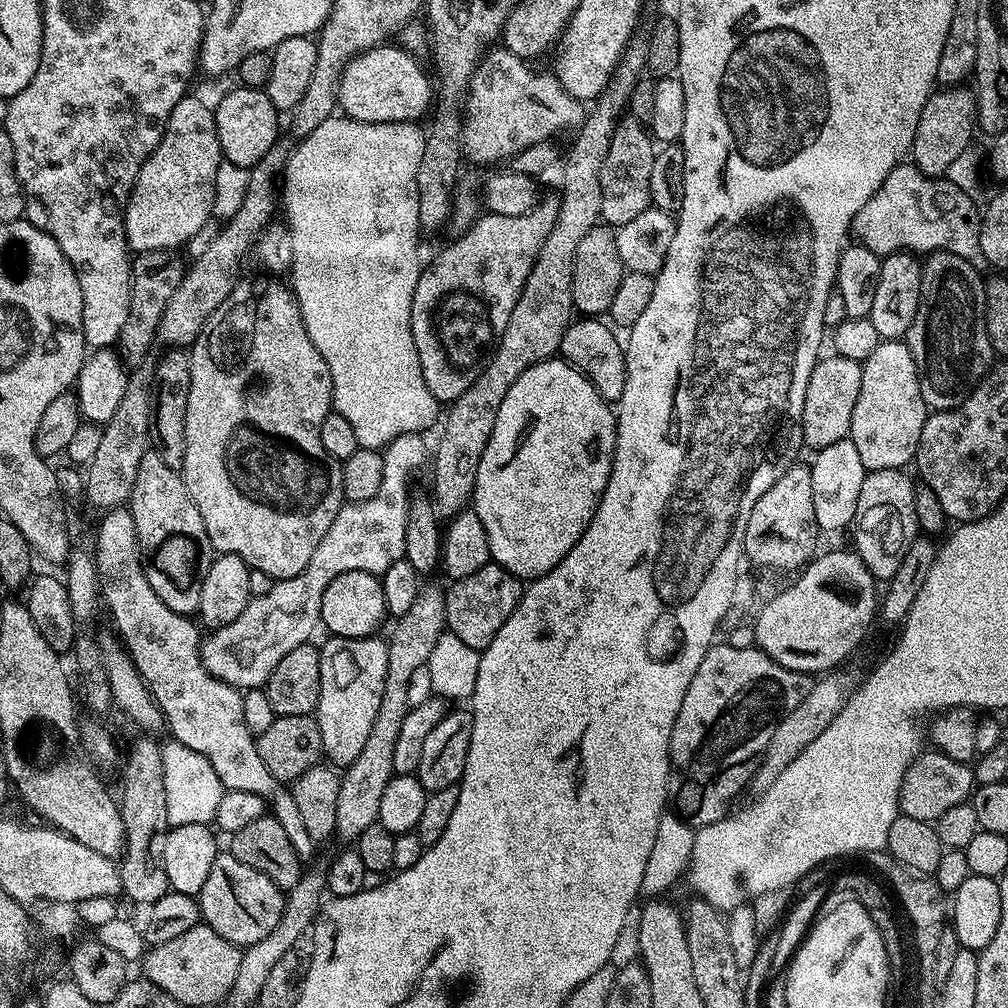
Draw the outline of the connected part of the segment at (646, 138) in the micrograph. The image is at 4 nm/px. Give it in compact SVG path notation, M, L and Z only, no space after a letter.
M631 114L621 115L614 126L614 134L610 138L610 150L606 150L606 158L602 162L602 210L600 218L603 223L619 226L638 218L651 205L650 198L650 169L654 167L654 158L658 151L652 139L652 133L646 127L645 121Z

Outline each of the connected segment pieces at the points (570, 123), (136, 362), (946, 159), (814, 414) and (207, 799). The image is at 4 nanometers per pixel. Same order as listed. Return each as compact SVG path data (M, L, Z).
M496 46L476 67L463 121L463 155L476 164L511 161L522 150L551 141L559 132L579 129L586 112L555 75L535 72L533 65L503 46Z
M175 251L141 252L132 260L132 289L130 290L130 314L122 325L118 341L118 355L129 369L135 370L149 359L152 343L157 343L160 323L166 314L166 302L170 302L174 290L182 282L186 271L185 261L180 261Z
M957 86L933 91L931 98L922 106L922 118L918 118L918 130L914 130L914 142L910 149L911 163L922 174L943 177L947 168L959 155L969 151L972 131L977 131L976 98L967 87Z
M835 354L817 360L806 386L806 402L802 406L802 434L804 443L812 450L831 446L840 439L849 438L850 422L854 418L854 405L858 390L862 390L861 361Z
M171 738L162 744L162 778L166 778L166 818L173 828L187 824L211 825L226 791L224 783L214 774L214 766L198 750L182 746Z

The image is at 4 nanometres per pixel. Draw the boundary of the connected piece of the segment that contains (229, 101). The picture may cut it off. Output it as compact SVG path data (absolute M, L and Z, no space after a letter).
M236 86L233 92L228 92L221 98L220 105L215 105L214 111L220 155L236 168L250 170L278 142L278 110L270 102L267 91Z

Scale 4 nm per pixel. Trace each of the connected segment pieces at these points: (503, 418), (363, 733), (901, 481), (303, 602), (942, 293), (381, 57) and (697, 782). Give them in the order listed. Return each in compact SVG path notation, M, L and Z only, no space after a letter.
M563 358L543 360L530 366L530 370L526 370L526 374L522 374L522 378L518 378L518 382L510 386L506 399L502 401L502 407L498 409L498 418L494 418L494 430L490 434L490 442L486 442L486 450L482 450L480 455L478 478L472 487L470 504L478 514L478 518L482 518L482 526L486 526L486 538L490 542L492 560L524 582L531 582L538 576L544 576L551 568L558 566L558 562L562 562L562 558L566 558L566 554L576 545L586 526L590 526L590 518L594 518L594 510L598 510L598 502L606 490L615 453L616 413L613 405L600 397L600 391Z
M376 634L362 638L329 635L328 641L319 645L320 697L314 715L318 730L322 730L324 756L332 759L329 761L333 765L347 766L358 758L362 746L366 746L366 738L370 738L370 726L374 726L378 706L382 706L388 644L378 637Z
M891 468L890 470L874 470L868 472L865 481L862 482L862 490L858 495L857 513L850 525L854 550L866 562L877 581L887 582L894 578L894 573L898 566L902 566L902 558L906 558L906 550L910 550L912 543L918 539L918 529L916 527L916 515L914 514L914 494L916 484L908 477L909 473L903 468Z
M406 432L404 435L394 438L383 449L384 465L382 466L382 486L374 498L366 502L357 504L344 503L338 510L334 522L330 522L330 530L322 537L322 542L318 542L318 547L314 549L314 554L310 562L306 562L306 570L302 574L294 574L294 578L289 580L277 580L273 583L270 594L265 596L254 596L249 599L246 610L234 618L226 626L215 629L212 636L203 641L201 656L204 665L212 674L222 682L226 682L232 688L247 690L249 688L264 688L268 683L270 674L274 674L274 666L294 650L294 646L302 646L313 639L312 631L318 628L320 618L319 605L322 594L338 574L346 574L350 570L362 570L363 572L375 572L382 574L394 562L404 559L404 547L406 546L406 526L408 522L410 495L408 496L408 483L412 480L412 475L423 466L429 463L430 448L424 445L423 435Z
M943 250L923 261L921 274L918 314L908 327L906 343L918 370L924 403L932 410L956 408L994 367L990 334L986 334L984 280L966 258Z
M381 46L354 57L340 79L338 108L352 120L367 124L416 122L429 115L434 103L434 84L424 68L408 52Z
M726 642L713 643L712 647L708 649L706 658L702 658L702 666L698 666L698 670L690 682L690 687L686 690L686 698L682 698L682 706L678 709L678 718L674 718L674 730L670 734L670 750L668 751L671 768L670 788L672 791L670 800L673 805L676 803L674 805L675 811L686 823L692 825L695 829L705 828L729 815L730 808L728 808L728 803L743 788L745 791L751 785L752 776L756 773L756 759L761 752L766 750L774 730L778 730L778 722L782 722L782 718L786 718L786 714L790 714L790 710L794 710L794 706L798 706L798 702L802 702L802 698L806 698L806 694L810 694L813 683L813 677L809 673L795 672L789 668L784 668L778 662L774 662L774 658L770 658L755 646L751 648L735 648Z

